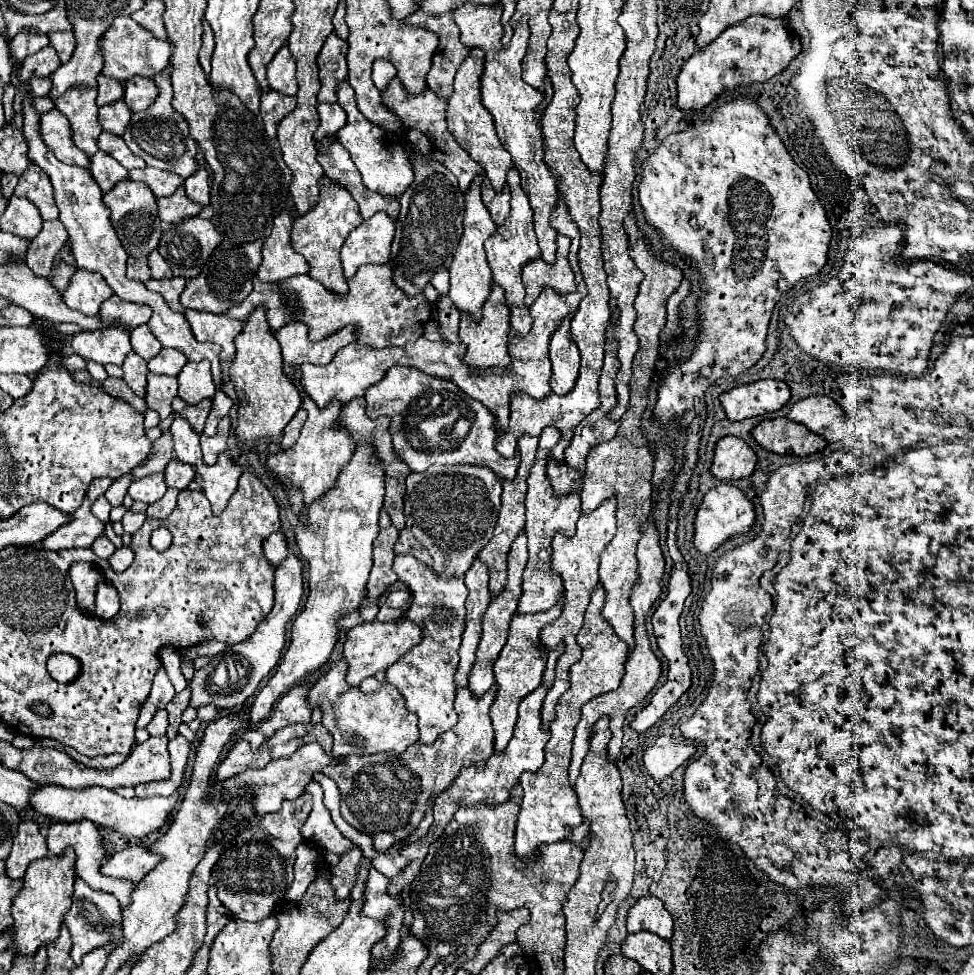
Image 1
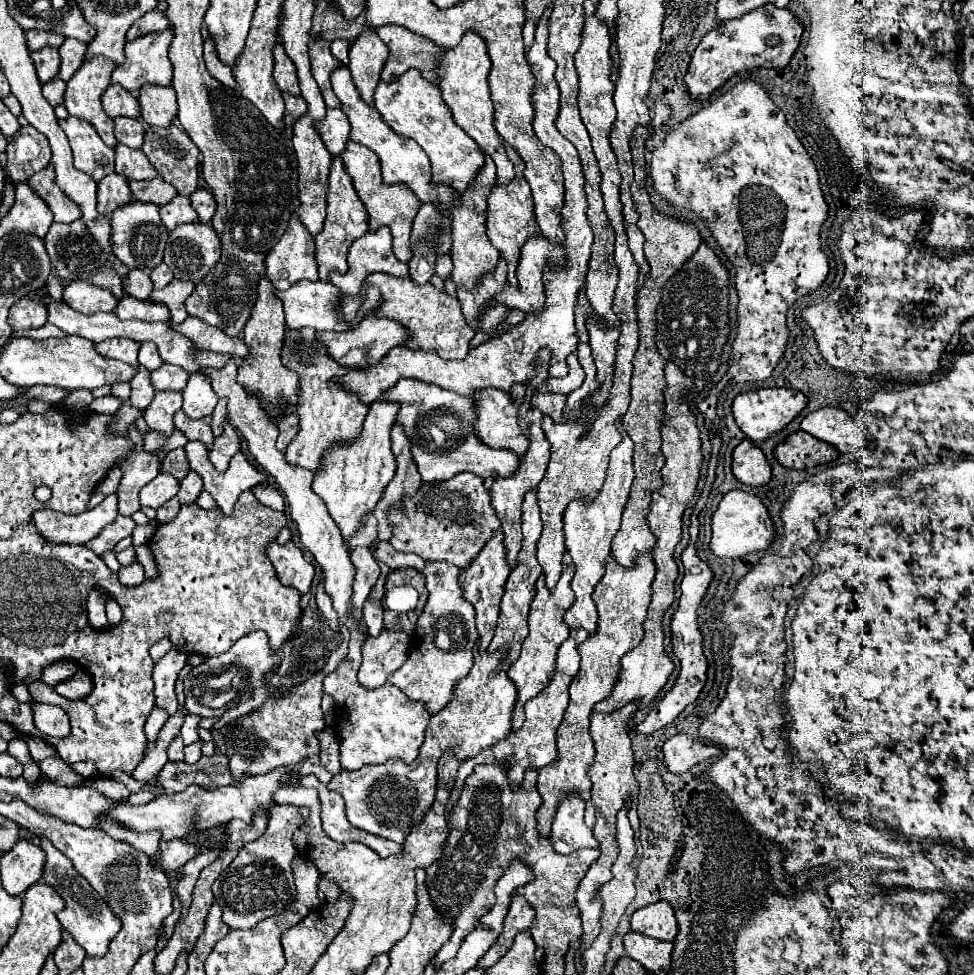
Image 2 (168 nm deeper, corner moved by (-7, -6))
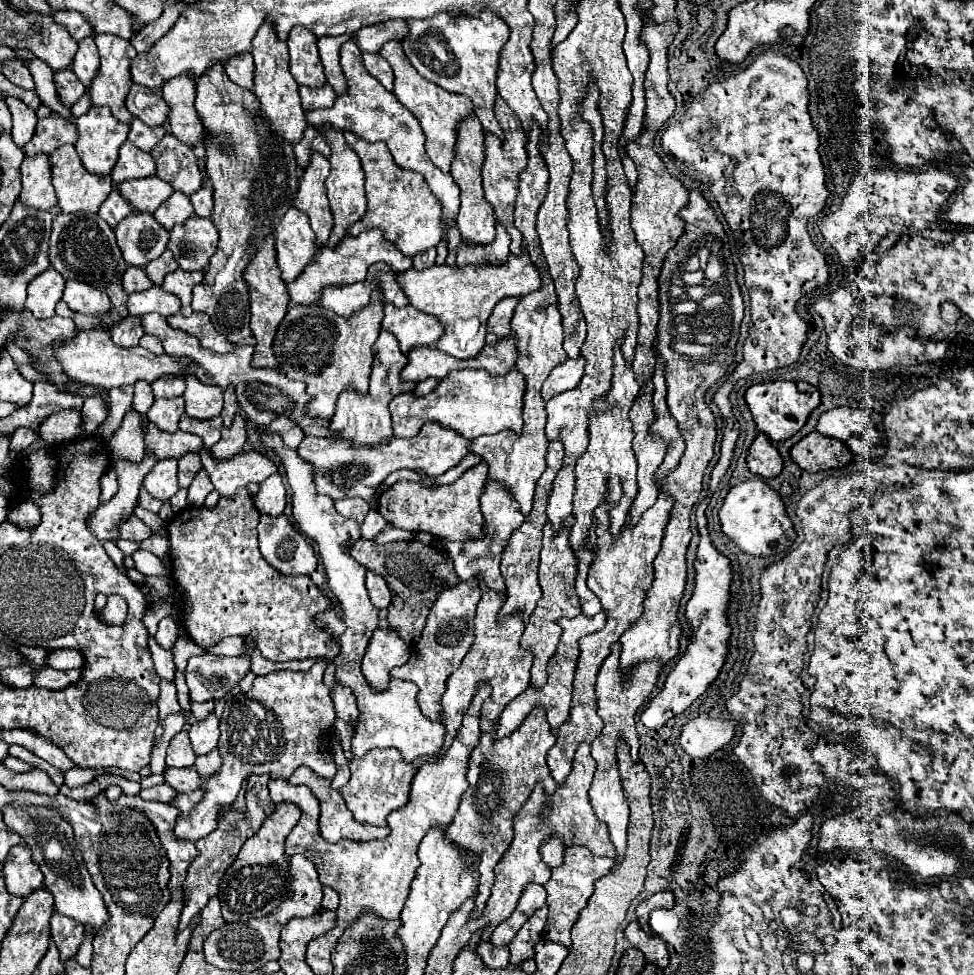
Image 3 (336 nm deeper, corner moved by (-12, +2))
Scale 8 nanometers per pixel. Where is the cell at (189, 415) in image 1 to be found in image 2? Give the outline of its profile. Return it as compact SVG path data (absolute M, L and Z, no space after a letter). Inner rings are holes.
M178 410L174 414L174 424L178 430L182 430L186 434L188 440L200 440L204 442L208 448L214 444L214 434L210 430L210 416L204 416L204 418L198 418L198 420L192 420L188 418L182 410Z

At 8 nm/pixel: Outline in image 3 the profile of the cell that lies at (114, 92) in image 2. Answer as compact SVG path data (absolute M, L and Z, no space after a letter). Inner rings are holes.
M135 84L131 86L131 92L129 92L129 96L127 96L127 110L129 110L135 118L143 120L147 126L161 126L161 124L165 124L165 122L167 122L167 116L169 116L169 112L171 112L161 94L157 96L153 90L147 90L147 88L135 86ZM139 92L145 92L145 94L149 94L149 96L153 98L153 104L151 104L149 108L143 108L143 110L141 110L141 108L135 106L135 96L137 96Z

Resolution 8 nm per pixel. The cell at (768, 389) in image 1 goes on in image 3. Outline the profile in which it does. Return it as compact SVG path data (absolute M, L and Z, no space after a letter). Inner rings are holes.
M783 380L751 386L745 392L745 400L753 414L757 430L767 434L773 442L783 442L787 438L791 438L797 430L801 430L801 426L807 422L809 414L821 404L821 396L815 386L803 384L803 382L783 382Z

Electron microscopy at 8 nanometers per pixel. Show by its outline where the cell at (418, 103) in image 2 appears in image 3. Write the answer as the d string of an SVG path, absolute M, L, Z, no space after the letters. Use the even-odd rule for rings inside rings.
M391 40L387 44L383 44L383 48L379 50L379 54L391 64L393 72L395 72L395 88L393 94L397 96L397 100L413 112L413 116L419 120L423 134L425 134L425 150L429 154L429 158L433 160L433 164L443 170L449 172L453 156L455 156L455 122L459 122L459 118L463 118L463 114L471 114L473 112L473 104L467 96L461 94L453 94L447 92L439 86L435 86L433 82L427 82L413 66L411 62L407 62L407 56L401 50L401 42L399 40Z

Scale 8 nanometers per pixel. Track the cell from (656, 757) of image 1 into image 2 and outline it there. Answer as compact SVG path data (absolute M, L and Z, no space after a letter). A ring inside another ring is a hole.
M678 734L678 736L672 736L670 740L666 740L662 752L664 752L664 764L666 764L668 772L684 774L694 764L708 760L712 756L718 756L720 748L694 740L686 734Z

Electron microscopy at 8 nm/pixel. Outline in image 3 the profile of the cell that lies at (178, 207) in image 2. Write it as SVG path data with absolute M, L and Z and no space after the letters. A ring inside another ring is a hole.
M173 192L157 210L155 210L155 220L165 228L171 230L175 224L183 224L183 220L193 216L189 196L183 192Z

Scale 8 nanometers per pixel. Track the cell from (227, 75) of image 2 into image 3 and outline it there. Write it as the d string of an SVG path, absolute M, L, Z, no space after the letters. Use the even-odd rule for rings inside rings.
M241 54L239 58L231 58L231 62L225 62L225 74L239 84L245 90L253 90L253 74L255 74L255 62L251 54Z

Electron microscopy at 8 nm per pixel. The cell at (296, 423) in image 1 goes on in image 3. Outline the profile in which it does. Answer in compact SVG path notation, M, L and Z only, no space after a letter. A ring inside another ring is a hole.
M275 418L269 426L267 426L267 430L265 430L267 434L279 434L281 436L281 440L283 440L283 444L285 446L289 446L289 448L297 448L299 446L299 442L303 440L303 430L297 426L297 422L293 422L293 420L289 420L289 418Z

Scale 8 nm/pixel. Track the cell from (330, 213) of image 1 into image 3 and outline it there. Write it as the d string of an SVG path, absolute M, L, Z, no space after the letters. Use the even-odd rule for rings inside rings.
M321 124L319 130L323 130L323 136L327 138L327 144L331 148L331 158L329 158L331 174L325 180L325 186L327 186L327 198L329 198L329 204L331 204L331 212L333 212L333 218L335 218L335 224L333 224L333 230L331 230L331 236L329 236L329 246L333 248L347 234L347 228L365 214L367 200L365 200L363 168L361 168L359 156L347 146L347 142L343 138L343 132L333 128L331 124Z

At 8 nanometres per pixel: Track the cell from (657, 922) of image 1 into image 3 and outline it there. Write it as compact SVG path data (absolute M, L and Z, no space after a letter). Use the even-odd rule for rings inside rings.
M669 890L657 892L657 894L649 896L649 898L645 898L645 900L637 906L637 920L639 920L641 928L643 928L643 930L651 930L651 928L649 928L649 912L651 912L651 910L655 910L655 908L673 908L673 904L675 904L675 896L673 896L673 892L669 892Z

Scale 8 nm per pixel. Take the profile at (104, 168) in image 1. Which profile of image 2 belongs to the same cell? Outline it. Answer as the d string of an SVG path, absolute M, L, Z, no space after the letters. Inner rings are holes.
M108 174L98 182L98 210L100 214L110 214L118 208L130 202L132 192L128 186L128 180L122 174Z

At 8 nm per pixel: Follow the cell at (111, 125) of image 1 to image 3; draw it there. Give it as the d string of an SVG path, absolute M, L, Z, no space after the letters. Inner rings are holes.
M137 118L131 120L131 130L129 130L129 142L139 146L139 150L143 152L151 152L151 148L165 136L165 128L157 126L157 128L149 128L143 126L143 122L139 122Z

